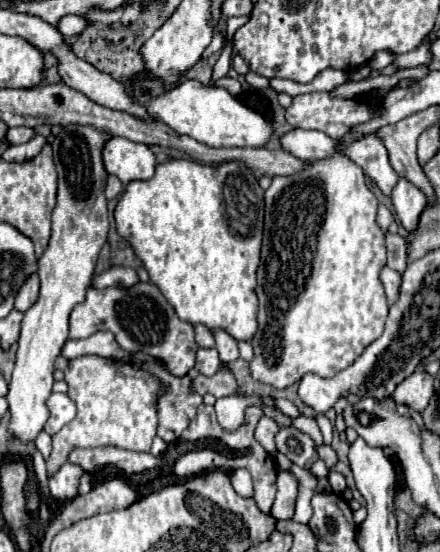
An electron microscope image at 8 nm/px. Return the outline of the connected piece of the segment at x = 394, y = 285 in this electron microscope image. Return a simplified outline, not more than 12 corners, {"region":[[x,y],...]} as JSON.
{"region":[[386,266],[380,280],[388,306],[398,300],[402,274]]}

